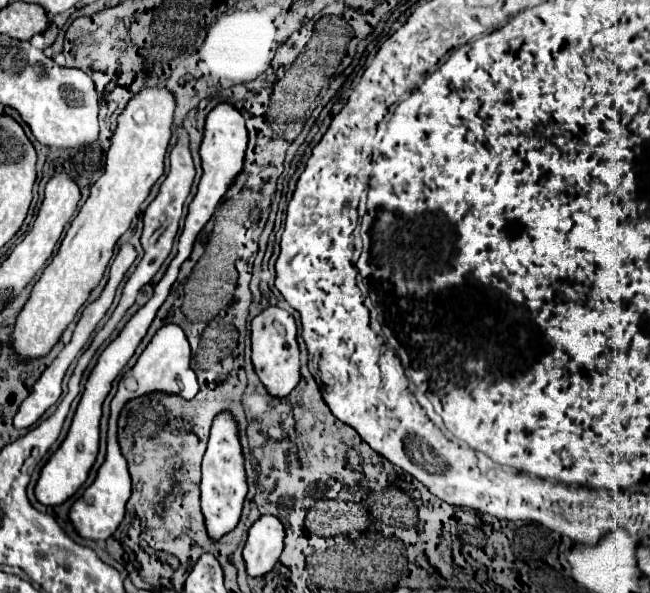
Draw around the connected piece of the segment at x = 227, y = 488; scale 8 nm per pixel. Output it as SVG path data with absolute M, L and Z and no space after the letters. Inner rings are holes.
M228 412L216 416L201 464L200 506L210 538L219 539L234 530L242 514L242 504L248 492L244 456L236 434L236 422Z

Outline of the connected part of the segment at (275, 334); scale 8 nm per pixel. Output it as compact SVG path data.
M268 306L252 320L252 364L254 372L266 386L268 394L276 398L288 396L300 380L300 350L296 342L296 322L294 318L276 306Z

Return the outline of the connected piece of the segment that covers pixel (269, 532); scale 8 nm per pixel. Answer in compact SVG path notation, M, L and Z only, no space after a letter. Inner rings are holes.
M272 514L260 516L248 530L248 540L242 550L248 576L268 574L284 550L284 526Z

